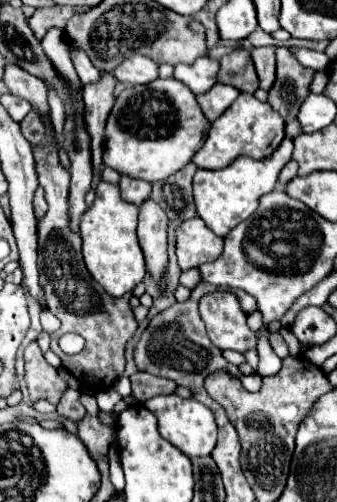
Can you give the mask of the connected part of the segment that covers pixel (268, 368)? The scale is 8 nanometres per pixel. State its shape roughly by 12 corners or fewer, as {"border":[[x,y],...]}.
{"border":[[267,334],[257,344],[257,376],[277,374],[281,358],[271,350]]}

